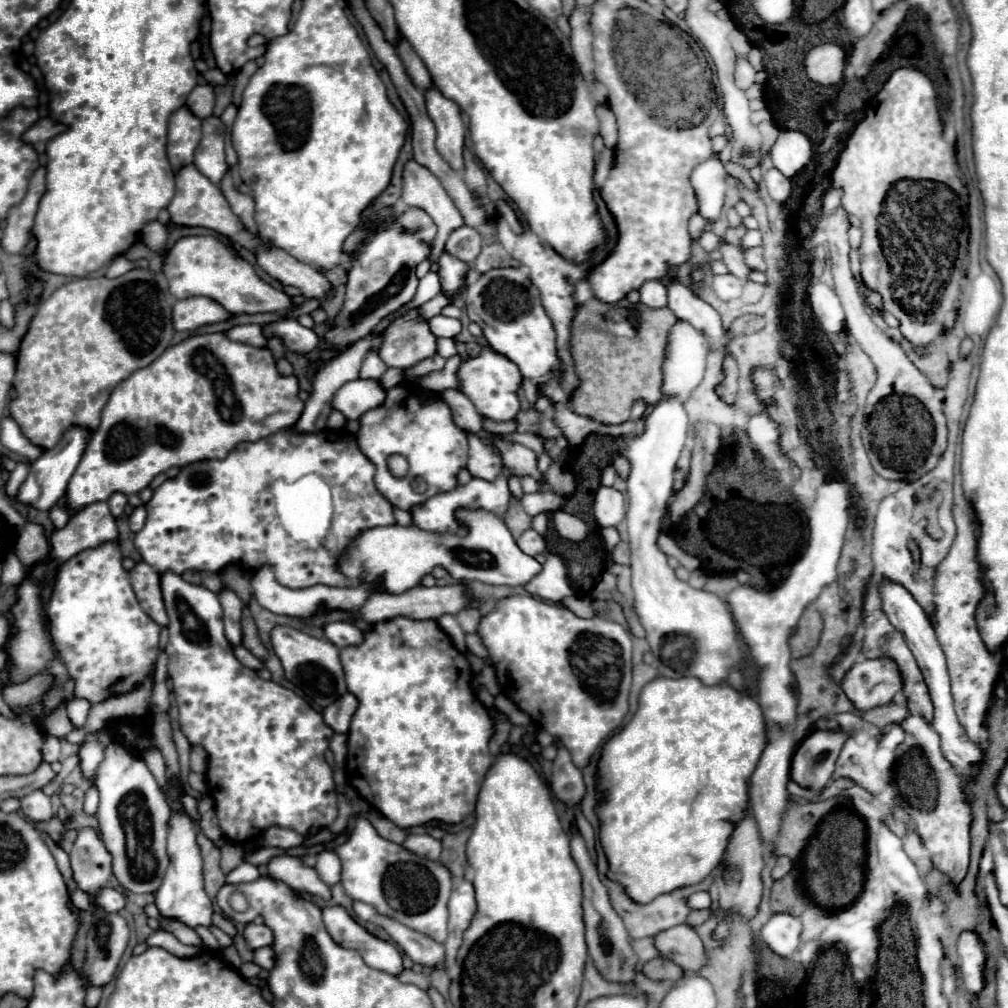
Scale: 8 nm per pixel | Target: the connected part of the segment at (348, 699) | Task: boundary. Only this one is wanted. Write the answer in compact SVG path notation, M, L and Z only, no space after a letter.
M345 693L333 705L323 709L323 719L335 733L345 733L349 729L355 711L357 711L357 697L353 697L353 693Z

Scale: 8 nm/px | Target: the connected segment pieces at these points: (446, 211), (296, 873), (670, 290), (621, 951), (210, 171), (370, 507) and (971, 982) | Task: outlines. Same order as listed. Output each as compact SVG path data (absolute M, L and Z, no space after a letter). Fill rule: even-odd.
M409 161L403 171L403 195L401 199L407 205L419 207L431 215L437 225L437 239L433 245L433 263L437 263L439 253L445 247L447 237L463 225L463 217L459 209L453 205L451 197L445 193L441 181L429 173L417 161Z
M275 857L267 867L273 879L285 881L293 891L317 895L325 901L331 899L331 889L323 881L315 879L317 871L311 867L305 867L299 857Z
M675 269L669 271L669 277L673 279L667 287L669 309L677 315L677 319L689 321L697 331L705 333L705 337L709 337L711 341L721 341L725 337L725 329L719 313L709 303L701 301L691 289L681 285L673 275Z
M573 831L571 837L571 855L583 875L583 919L585 919L585 929L587 929L587 947L589 947L589 955L595 961L595 967L601 971L601 975L609 981L633 981L635 979L635 965L637 965L637 957L631 949L631 939L629 933L621 921L621 917L613 911L611 903L609 903L609 893L607 887L601 883L599 873L595 869L595 865L589 859L585 841L581 837L579 831Z
M205 117L203 119L203 135L195 149L195 167L213 183L219 183L223 175L229 171L225 163L225 149L223 149L223 135L225 125L219 117Z
M293 427L277 431L273 437L265 437L261 441L245 441L237 445L225 459L209 459L209 461L197 461L179 471L175 479L167 479L163 485L159 485L153 491L151 501L145 505L147 509L147 521L145 527L135 535L135 549L139 551L141 559L157 573L173 571L181 575L183 571L215 571L219 573L229 563L243 563L247 567L245 571L261 569L263 565L273 567L273 573L277 581L291 589L301 587L313 587L317 583L321 585L333 585L333 587L349 587L357 581L343 575L337 567L337 561L341 553L355 541L359 533L373 527L385 527L395 523L393 505L377 491L373 483L375 465L361 453L357 447L357 437L349 431L337 431L337 443L333 431L319 431L319 433L301 433ZM319 473L325 477L325 481L333 489L335 499L335 515L333 515L333 533L327 537L327 551L325 547L305 553L297 547L297 543L285 533L285 529L279 525L273 497L267 491L267 485L275 479L285 481L297 481L303 475Z
M963 931L957 941L957 953L961 963L963 985L969 995L977 995L985 987L983 969L985 969L985 943L979 933Z

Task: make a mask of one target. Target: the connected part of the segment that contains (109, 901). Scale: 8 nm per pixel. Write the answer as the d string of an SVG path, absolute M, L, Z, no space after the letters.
M105 887L95 895L93 905L105 909L107 913L117 913L117 911L121 911L125 907L125 895L115 891L113 887Z

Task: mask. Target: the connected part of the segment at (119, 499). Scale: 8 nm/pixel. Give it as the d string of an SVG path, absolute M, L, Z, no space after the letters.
M113 493L107 503L109 503L109 509L111 509L111 515L119 517L123 513L125 505L127 505L127 497L123 493Z

